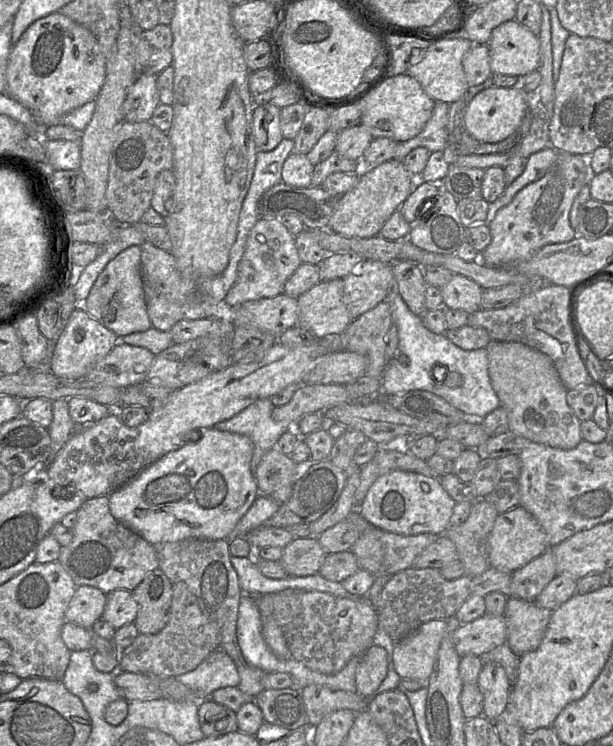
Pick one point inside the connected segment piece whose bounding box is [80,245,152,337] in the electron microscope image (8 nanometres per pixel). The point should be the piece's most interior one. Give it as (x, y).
(117, 300)

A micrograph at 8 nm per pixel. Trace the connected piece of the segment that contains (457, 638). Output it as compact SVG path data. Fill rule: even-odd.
M485 613L470 623L462 624L455 629L453 641L460 657L481 656L507 642L504 616Z

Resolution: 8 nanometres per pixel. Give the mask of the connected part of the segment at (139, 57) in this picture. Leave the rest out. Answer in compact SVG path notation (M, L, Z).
M157 24L151 30L138 30L135 71L138 75L158 75L172 64L172 32L169 25Z

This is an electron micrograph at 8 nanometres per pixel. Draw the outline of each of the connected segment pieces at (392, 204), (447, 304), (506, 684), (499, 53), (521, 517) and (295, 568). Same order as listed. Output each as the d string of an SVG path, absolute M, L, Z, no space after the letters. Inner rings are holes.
M391 159L375 167L362 166L358 183L338 197L328 227L346 237L376 236L392 213L399 209L413 190L414 175L405 168L402 161Z
M453 274L450 281L441 287L443 307L472 314L481 309L482 290L473 280L461 274Z
M495 662L484 663L477 685L483 695L482 715L491 721L501 719L510 694L510 682L504 668Z
M516 19L494 28L487 45L493 74L523 77L538 69L539 36Z
M522 506L500 513L488 538L490 566L499 571L512 573L527 565L549 548L546 534L538 521Z
M295 537L284 547L280 562L289 577L304 577L318 574L326 556L318 537Z

